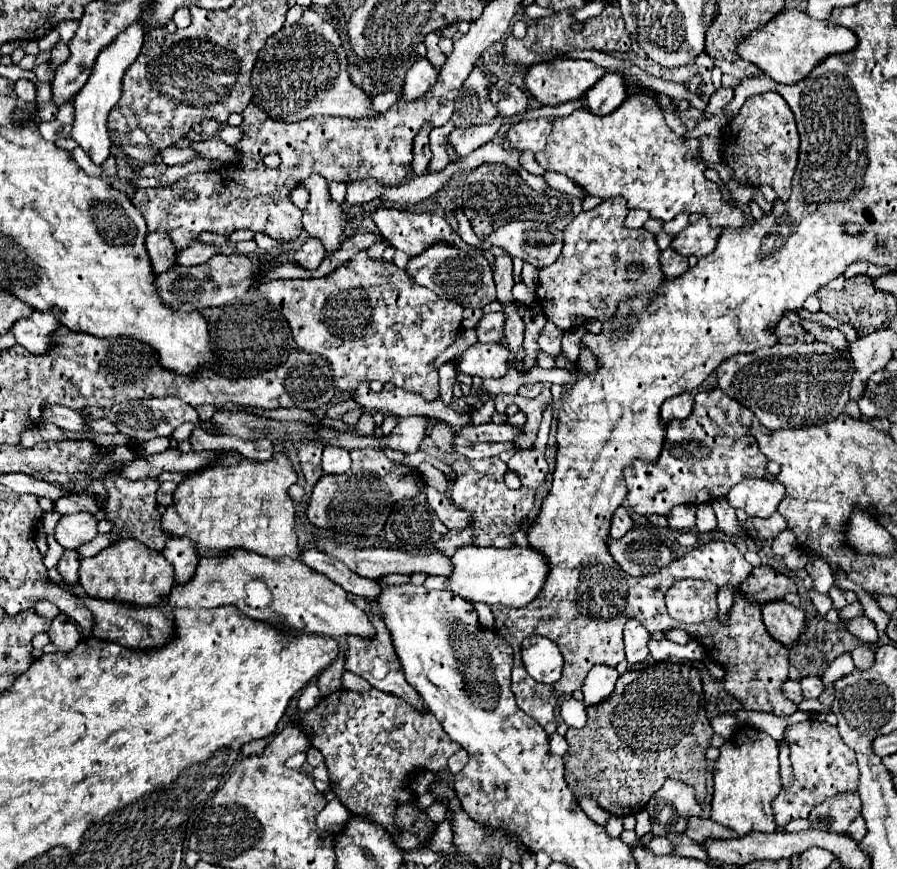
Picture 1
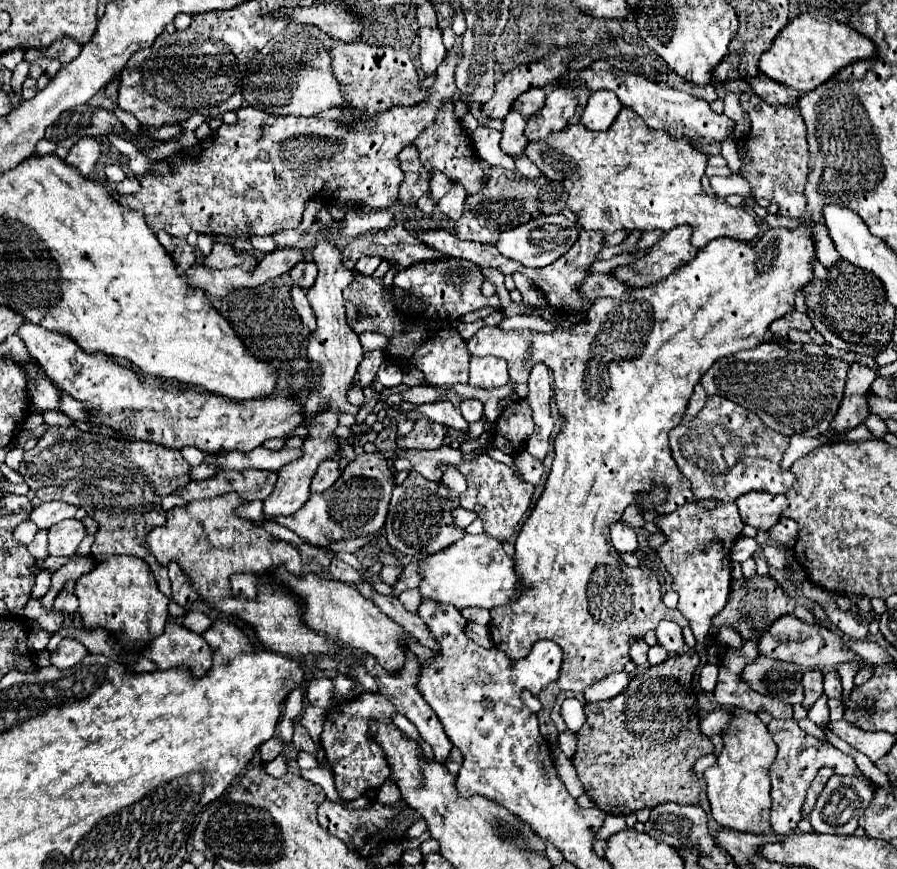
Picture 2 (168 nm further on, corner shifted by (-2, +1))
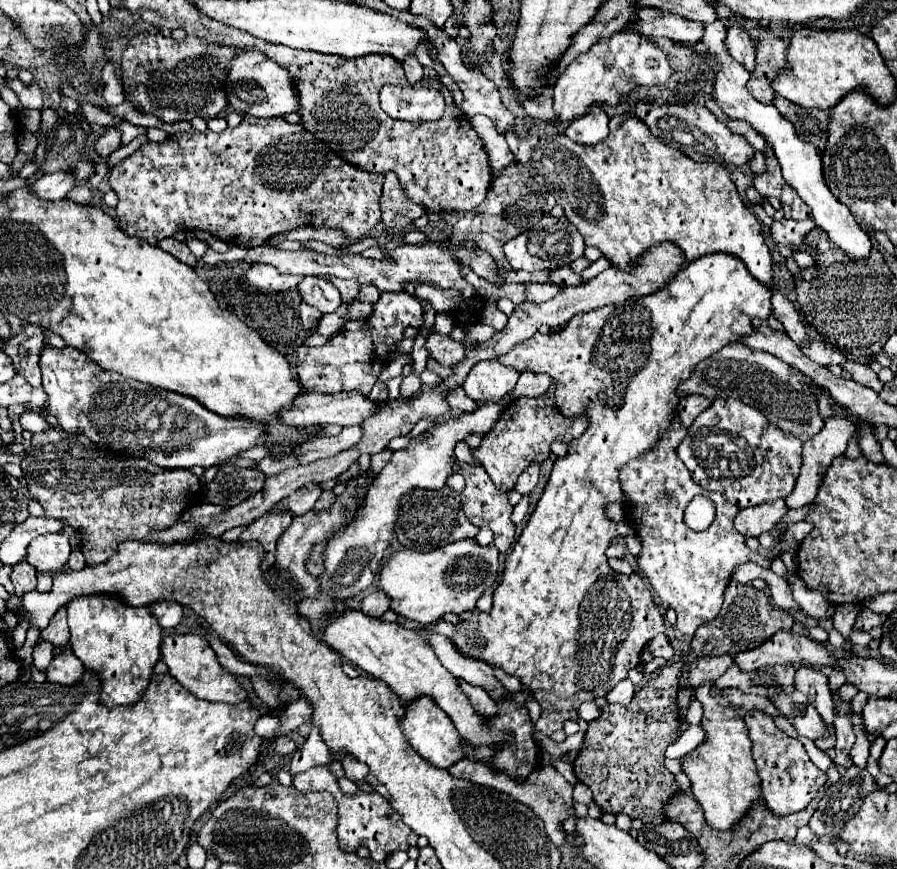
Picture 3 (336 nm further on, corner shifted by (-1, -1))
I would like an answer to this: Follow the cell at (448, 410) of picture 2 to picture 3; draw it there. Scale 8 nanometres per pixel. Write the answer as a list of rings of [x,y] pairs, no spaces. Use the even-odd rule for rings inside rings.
[[[461,440],[457,446],[455,446],[455,458],[457,460],[461,460],[461,462],[469,462],[469,464],[479,464],[477,460],[473,460],[471,458],[471,450],[469,450],[469,446]]]

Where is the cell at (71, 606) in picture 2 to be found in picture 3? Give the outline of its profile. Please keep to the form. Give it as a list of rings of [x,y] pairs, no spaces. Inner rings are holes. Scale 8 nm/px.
[[[67,606],[57,610],[57,616],[49,620],[49,626],[41,632],[39,640],[49,640],[57,648],[63,648],[69,642],[69,626],[67,626]]]

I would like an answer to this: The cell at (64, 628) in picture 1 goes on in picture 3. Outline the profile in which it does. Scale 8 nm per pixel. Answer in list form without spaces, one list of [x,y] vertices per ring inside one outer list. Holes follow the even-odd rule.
[[[63,648],[59,650],[49,668],[47,668],[47,680],[49,682],[57,682],[57,684],[73,684],[81,678],[83,674],[83,664],[77,656],[73,656],[73,650],[71,648]]]

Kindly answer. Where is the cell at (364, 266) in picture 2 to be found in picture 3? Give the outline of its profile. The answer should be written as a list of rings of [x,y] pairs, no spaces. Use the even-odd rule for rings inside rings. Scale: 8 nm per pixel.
[[[335,276],[329,278],[329,280],[333,282],[333,286],[339,288],[343,304],[351,304],[351,302],[357,300],[357,294],[359,294],[359,290],[361,290],[359,280],[345,280],[345,278],[335,278]]]

